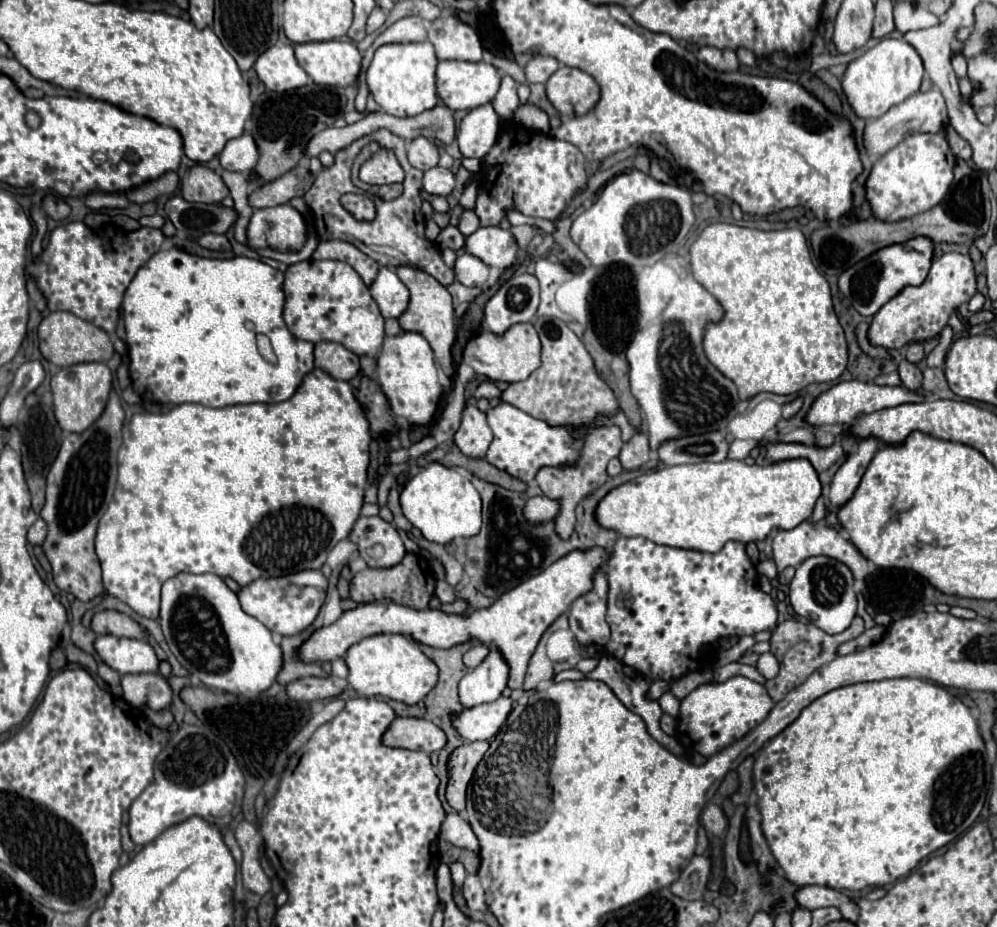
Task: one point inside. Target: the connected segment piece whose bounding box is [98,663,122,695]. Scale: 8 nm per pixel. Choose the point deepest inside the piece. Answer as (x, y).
(109, 675)

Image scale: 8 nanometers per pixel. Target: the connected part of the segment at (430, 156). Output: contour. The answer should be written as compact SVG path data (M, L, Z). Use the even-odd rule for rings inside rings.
M416 137L408 143L408 161L420 171L428 171L438 165L438 147L426 137Z

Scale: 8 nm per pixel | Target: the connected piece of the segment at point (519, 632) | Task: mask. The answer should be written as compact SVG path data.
M572 551L572 555L558 559L540 575L506 591L490 607L476 609L468 615L446 613L442 609L412 609L398 603L358 605L356 609L342 613L342 617L336 623L314 631L312 637L300 647L300 657L304 661L334 661L344 657L352 645L360 643L370 635L380 635L380 633L400 633L416 643L438 647L438 649L450 649L454 645L478 641L502 653L510 669L508 687L520 689L524 683L528 659L532 657L532 651L536 649L542 633L570 607L574 599L590 591L592 575L600 567L600 559L604 555L606 551Z

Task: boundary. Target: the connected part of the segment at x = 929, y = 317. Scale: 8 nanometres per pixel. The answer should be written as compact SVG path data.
M944 253L940 259L934 259L932 269L926 277L926 281L920 287L906 287L900 295L896 295L896 299L890 299L872 319L868 337L874 345L882 345L886 349L900 349L908 343L914 341L926 341L936 337L948 323L948 317L956 311L958 305L968 303L972 297L976 295L976 271L974 271L974 261L970 259L970 255L962 255L962 253Z

